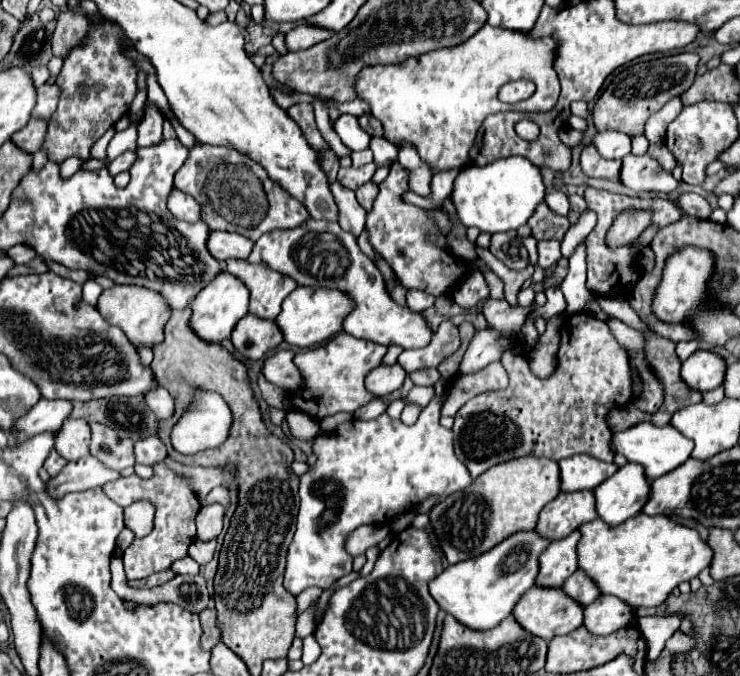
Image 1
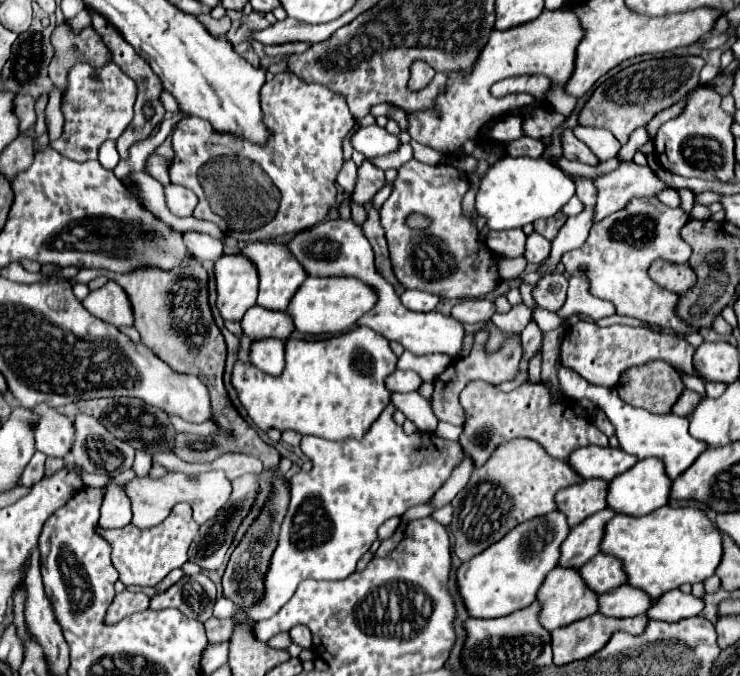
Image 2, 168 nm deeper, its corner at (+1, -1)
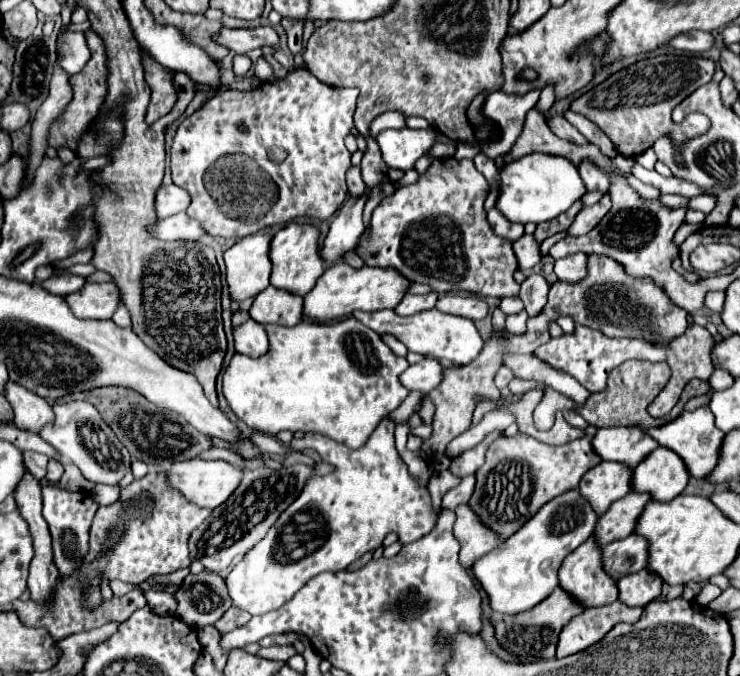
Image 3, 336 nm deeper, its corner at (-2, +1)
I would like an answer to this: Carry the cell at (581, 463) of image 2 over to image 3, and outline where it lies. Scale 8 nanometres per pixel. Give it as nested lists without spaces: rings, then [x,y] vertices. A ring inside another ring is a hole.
[[[613,426],[597,430],[593,448],[601,460],[625,462],[635,468],[647,454],[659,448],[659,444],[637,426]]]

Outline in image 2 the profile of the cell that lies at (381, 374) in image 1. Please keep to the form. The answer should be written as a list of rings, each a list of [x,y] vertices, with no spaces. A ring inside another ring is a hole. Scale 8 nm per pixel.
[[[396,370],[386,378],[386,388],[390,392],[412,392],[412,390],[418,390],[420,384],[422,384],[422,380],[416,372]]]

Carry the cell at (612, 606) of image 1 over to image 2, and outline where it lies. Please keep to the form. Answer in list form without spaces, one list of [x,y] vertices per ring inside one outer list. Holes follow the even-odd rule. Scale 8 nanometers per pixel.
[[[622,584],[620,588],[604,592],[598,598],[598,604],[604,616],[630,618],[630,616],[644,614],[650,608],[650,598],[646,596],[646,592],[632,588],[628,584]]]

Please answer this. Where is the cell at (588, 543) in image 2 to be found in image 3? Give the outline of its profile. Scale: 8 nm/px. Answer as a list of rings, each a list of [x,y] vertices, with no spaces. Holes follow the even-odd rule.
[[[631,492],[625,498],[611,504],[611,508],[599,518],[595,528],[595,538],[601,546],[625,538],[635,530],[635,522],[641,516],[645,504],[649,502],[649,494]]]

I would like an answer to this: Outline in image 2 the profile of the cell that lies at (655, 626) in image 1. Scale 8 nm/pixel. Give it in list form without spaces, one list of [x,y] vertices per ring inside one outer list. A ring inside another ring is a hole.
[[[678,588],[666,592],[656,604],[650,606],[646,616],[650,620],[662,620],[662,622],[676,622],[682,618],[690,618],[700,614],[704,608],[702,598],[696,598],[692,594],[684,594]]]

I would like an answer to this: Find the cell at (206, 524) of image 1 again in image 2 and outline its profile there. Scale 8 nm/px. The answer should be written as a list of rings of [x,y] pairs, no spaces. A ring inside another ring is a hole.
[[[170,472],[164,478],[134,478],[126,486],[126,494],[132,500],[132,524],[140,530],[152,528],[167,518],[174,505],[178,502],[188,502],[194,510],[194,520],[198,526],[206,524],[206,520],[214,518],[218,510],[226,504],[230,498],[232,486],[230,480],[222,472],[206,472],[198,474],[198,480],[192,480],[190,476],[184,476],[180,472]]]

